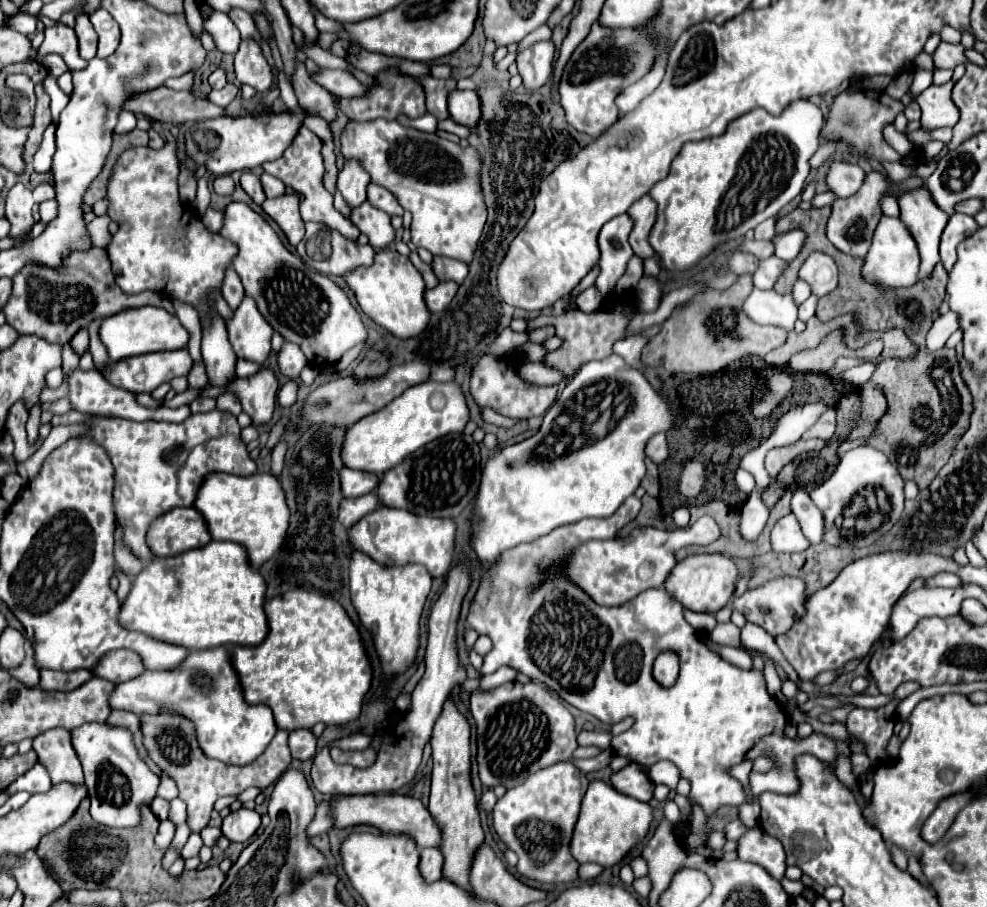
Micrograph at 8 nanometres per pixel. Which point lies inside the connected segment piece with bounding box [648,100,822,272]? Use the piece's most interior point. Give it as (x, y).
(719, 188)

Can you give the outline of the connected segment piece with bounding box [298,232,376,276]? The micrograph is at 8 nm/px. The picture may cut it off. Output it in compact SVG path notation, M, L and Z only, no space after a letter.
M330 232L330 236L332 236L332 254L328 260L318 262L306 254L306 240L308 238L304 238L298 244L298 254L310 268L314 268L326 276L344 276L346 272L352 272L360 266L374 264L376 250L372 246L360 246L352 240L344 240L344 236L340 236L338 232Z

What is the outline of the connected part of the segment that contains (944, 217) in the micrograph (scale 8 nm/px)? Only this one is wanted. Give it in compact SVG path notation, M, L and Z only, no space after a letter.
M926 186L904 190L898 196L900 216L908 230L912 232L920 250L920 280L930 276L934 264L940 260L938 244L940 234L948 222L948 214L936 206L932 194Z

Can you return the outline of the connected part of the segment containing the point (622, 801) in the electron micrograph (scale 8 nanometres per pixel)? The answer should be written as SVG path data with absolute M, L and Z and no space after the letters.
M594 780L588 786L588 792L582 800L580 818L574 826L574 834L570 840L570 854L580 862L596 862L600 866L614 866L620 862L626 852L640 842L652 822L652 808L644 802L628 798L626 794L616 792L616 788L608 782Z

